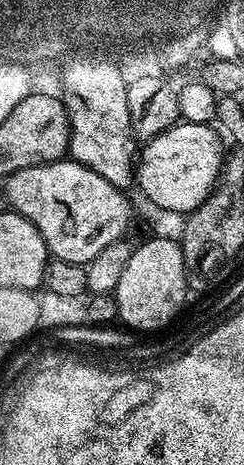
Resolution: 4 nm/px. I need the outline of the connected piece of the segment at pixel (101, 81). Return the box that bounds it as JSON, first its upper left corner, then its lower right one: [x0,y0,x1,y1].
[62,62,138,190]

